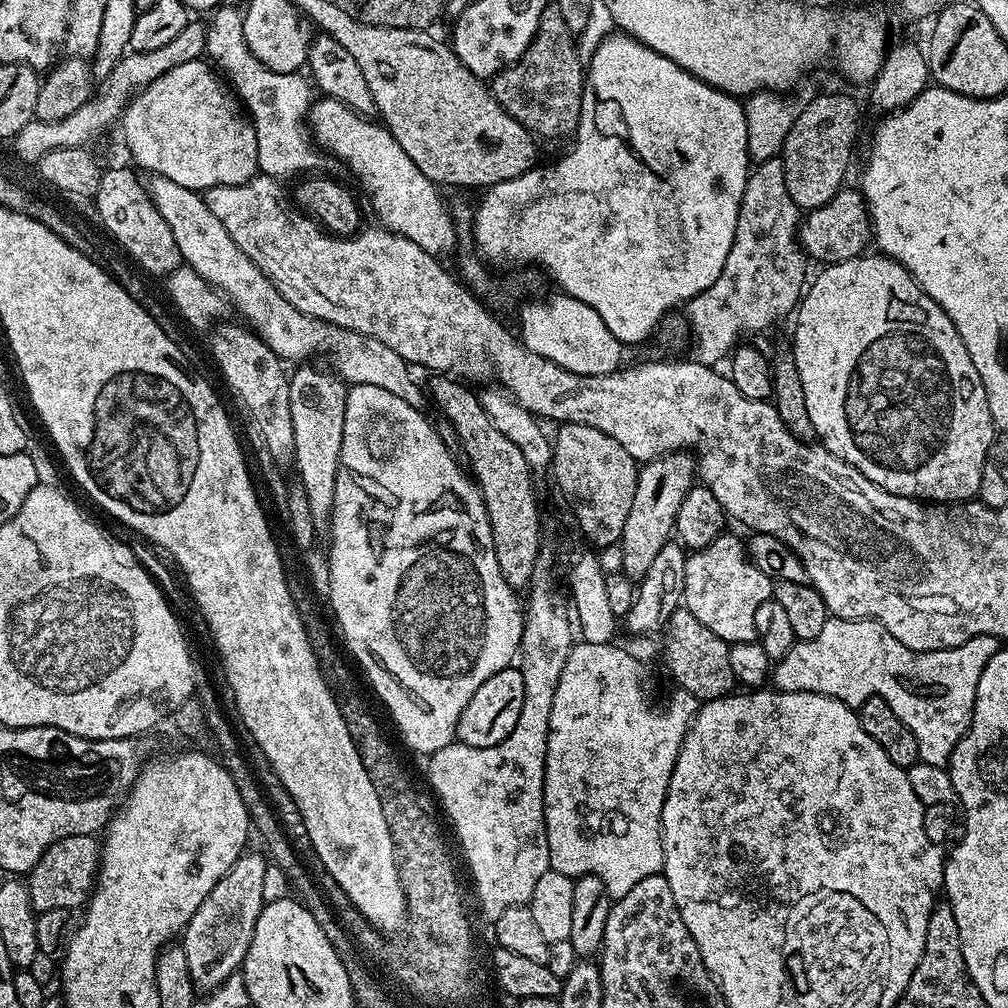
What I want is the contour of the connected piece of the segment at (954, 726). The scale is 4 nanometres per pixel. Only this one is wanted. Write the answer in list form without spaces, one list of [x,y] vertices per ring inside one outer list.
[[[829,618],[826,626],[822,626],[822,634],[818,634],[818,638],[802,640],[793,644],[792,649],[782,659],[775,661],[775,687],[781,692],[817,692],[818,694],[838,699],[849,706],[859,706],[862,702],[866,702],[866,698],[870,698],[871,696],[886,698],[886,702],[890,702],[890,710],[894,710],[894,714],[898,714],[898,718],[902,718],[904,725],[914,734],[914,738],[918,738],[918,750],[920,751],[921,761],[925,764],[933,764],[934,766],[943,768],[947,765],[949,758],[952,757],[954,746],[958,746],[958,742],[964,737],[972,721],[974,698],[978,694],[978,678],[982,678],[982,670],[986,666],[986,662],[995,652],[999,652],[1001,647],[1001,641],[997,640],[995,636],[979,636],[978,638],[970,638],[970,642],[966,642],[957,648],[947,648],[946,650],[938,650],[937,652],[915,652],[906,646],[902,646],[902,642],[898,642],[898,638],[894,638],[894,634],[887,632],[876,620],[838,620]]]

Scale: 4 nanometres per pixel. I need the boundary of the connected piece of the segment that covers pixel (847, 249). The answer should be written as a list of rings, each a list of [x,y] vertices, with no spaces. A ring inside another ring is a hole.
[[[841,187],[840,191],[820,208],[811,209],[803,217],[798,229],[798,239],[807,259],[824,260],[825,265],[846,262],[855,256],[865,255],[867,244],[872,240],[872,219],[868,217],[868,204],[864,195],[855,187]]]

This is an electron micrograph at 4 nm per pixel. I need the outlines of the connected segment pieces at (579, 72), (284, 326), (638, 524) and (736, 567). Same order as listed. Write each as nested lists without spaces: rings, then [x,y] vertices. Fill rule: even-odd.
[[[549,2],[546,10],[542,10],[542,18],[538,18],[538,30],[530,46],[522,54],[522,58],[518,58],[518,62],[514,62],[509,68],[504,68],[491,77],[490,89],[492,96],[501,104],[506,114],[512,115],[534,137],[571,137],[580,121],[585,79],[586,68],[581,61],[574,34],[566,26],[566,18],[562,18],[556,3]]]
[[[158,175],[150,179],[146,184],[149,200],[169,226],[174,242],[178,245],[181,261],[209,286],[220,291],[230,302],[232,300],[237,310],[251,323],[248,324],[277,357],[284,362],[304,362],[314,354],[330,353],[331,369],[347,385],[379,386],[415,409],[427,409],[427,393],[412,381],[411,367],[400,354],[394,353],[394,350],[373,336],[358,334],[302,314],[283,298],[268,276],[234,242],[201,193]]]
[[[688,450],[667,452],[656,460],[647,461],[637,471],[634,498],[623,513],[622,527],[618,532],[618,544],[624,547],[620,552],[619,567],[633,582],[639,582],[646,570],[650,570],[654,558],[658,558],[658,550],[662,550],[664,543],[673,535],[676,515],[689,488],[693,487],[697,472],[697,461]]]
[[[721,534],[714,538],[714,542],[710,542],[710,546],[697,548],[688,556],[682,604],[690,610],[690,614],[694,614],[694,618],[698,618],[698,622],[702,622],[702,626],[714,630],[714,634],[718,634],[718,638],[722,638],[730,646],[750,644],[757,639],[758,617],[762,609],[773,599],[774,581],[766,574],[762,574],[762,570],[758,570],[758,566],[754,566],[749,560],[745,541],[728,535]]]

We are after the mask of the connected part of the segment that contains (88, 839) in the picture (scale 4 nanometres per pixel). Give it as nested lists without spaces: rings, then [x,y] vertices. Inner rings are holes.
[[[95,835],[67,836],[56,840],[45,850],[40,861],[26,876],[30,902],[37,913],[63,908],[80,910],[87,905],[100,870],[101,847],[101,841]]]

